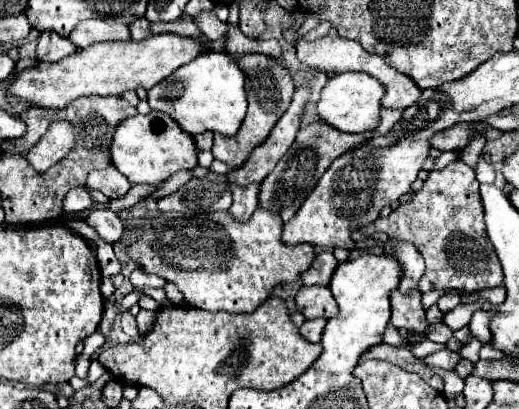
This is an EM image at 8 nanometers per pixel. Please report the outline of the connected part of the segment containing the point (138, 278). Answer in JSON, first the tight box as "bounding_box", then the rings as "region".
{"bounding_box":[130,269,166,289],"region":[[[136,269],[132,275],[130,275],[130,283],[134,285],[134,289],[140,289],[140,287],[164,287],[166,281],[156,277],[156,275],[148,275],[144,273],[142,269]]]}

